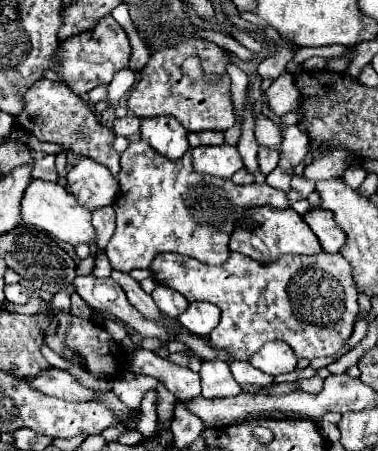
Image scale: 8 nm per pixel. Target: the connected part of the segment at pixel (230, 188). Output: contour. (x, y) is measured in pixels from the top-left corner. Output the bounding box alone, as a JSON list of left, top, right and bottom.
[106,140,290,273]

